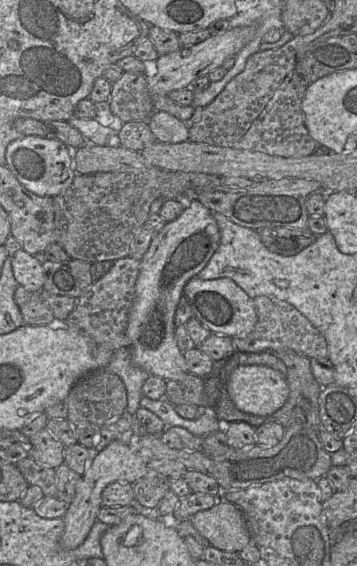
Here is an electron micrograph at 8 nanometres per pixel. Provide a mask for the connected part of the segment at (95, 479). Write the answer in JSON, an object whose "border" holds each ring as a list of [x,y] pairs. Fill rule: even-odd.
{"border":[[[113,441],[98,452],[85,473],[81,476],[74,499],[68,504],[64,515],[64,531],[60,538],[60,545],[64,550],[78,548],[88,536],[92,526],[97,521],[97,514],[102,505],[102,492],[111,483],[127,481],[133,484],[145,476],[149,471],[155,471],[169,478],[184,478],[187,468],[180,462],[169,459],[154,459],[145,461],[134,445]]]}

